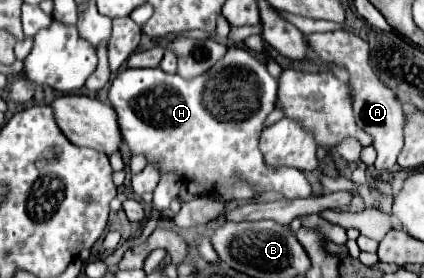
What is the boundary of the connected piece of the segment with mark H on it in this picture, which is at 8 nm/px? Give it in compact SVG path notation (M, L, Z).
M229 46L229 50L225 52L225 56L215 62L215 66L211 66L209 72L203 72L195 78L179 78L179 74L167 74L163 72L161 68L125 68L121 70L111 88L109 88L109 100L111 100L111 106L115 108L117 112L117 120L119 120L119 128L121 128L121 136L131 152L131 156L137 156L137 154L143 154L147 158L149 164L155 164L159 168L159 174L177 174L181 180L185 182L195 182L199 184L207 194L211 192L217 192L221 186L233 186L239 180L245 180L249 182L249 186L257 192L257 194L263 194L263 192L281 192L285 198L301 198L301 196L311 196L311 186L307 182L307 178L303 176L303 172L295 170L295 168L289 168L289 166L267 166L261 150L259 150L259 140L261 140L261 132L263 132L263 124L267 120L267 116L273 112L275 108L275 100L277 100L277 80L267 72L267 66L263 60L259 60L251 50L247 50L245 46Z

